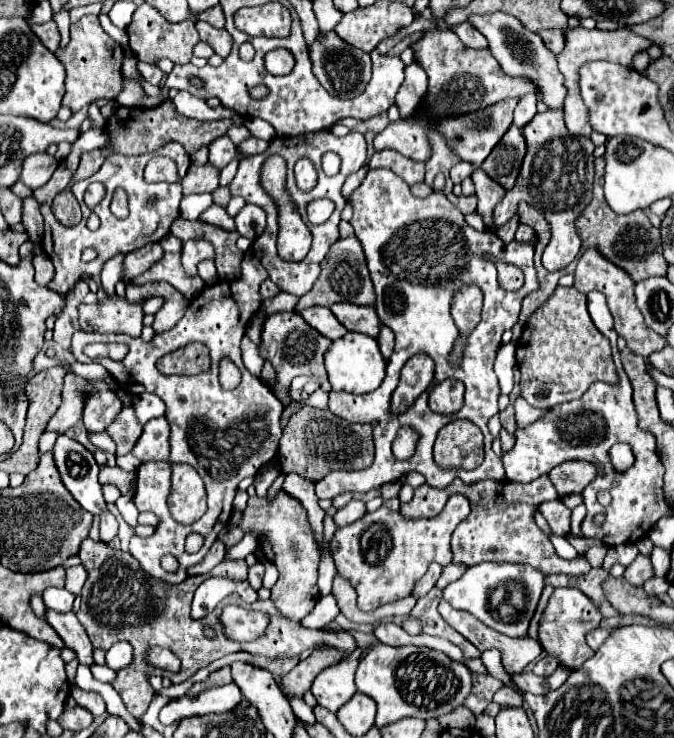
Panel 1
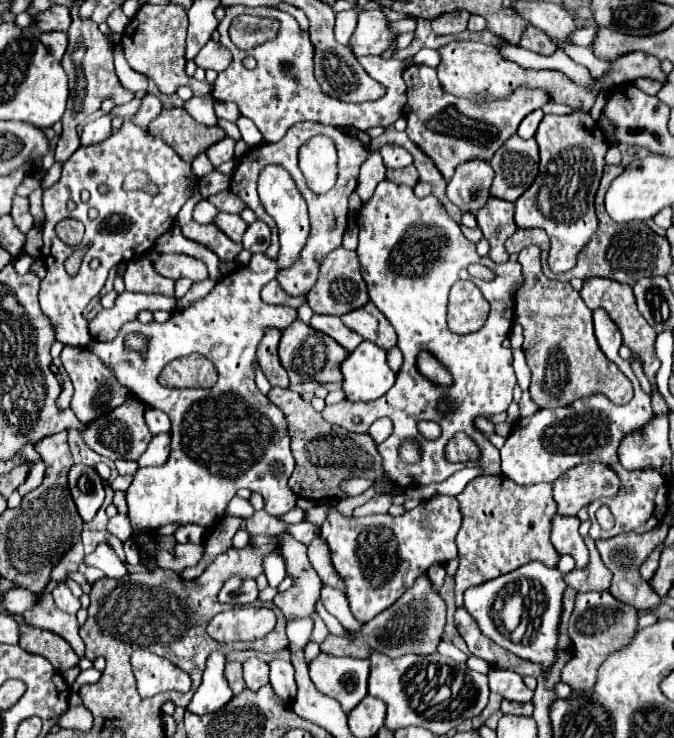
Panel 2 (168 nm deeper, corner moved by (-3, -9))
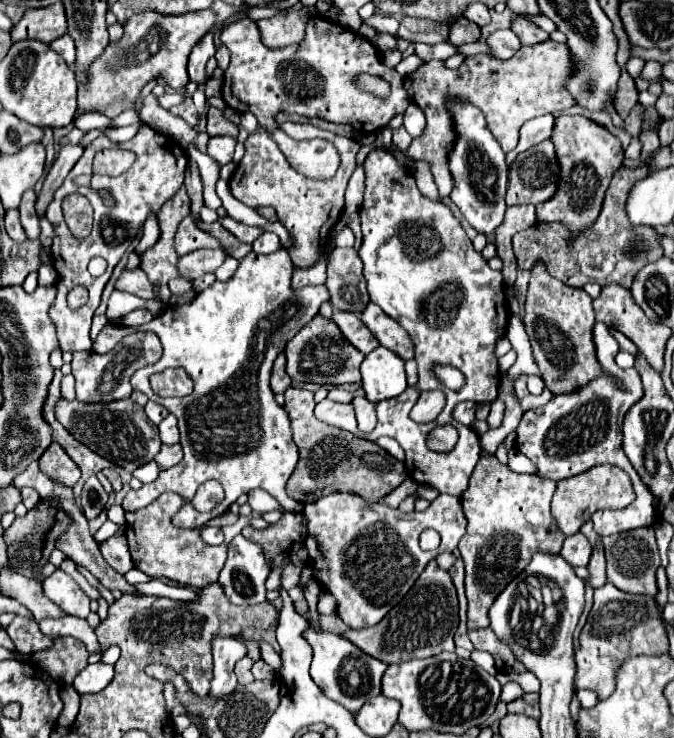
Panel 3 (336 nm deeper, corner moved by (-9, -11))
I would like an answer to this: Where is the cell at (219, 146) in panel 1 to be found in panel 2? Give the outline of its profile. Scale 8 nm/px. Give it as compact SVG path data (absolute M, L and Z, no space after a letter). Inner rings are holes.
M225 137L225 139L221 139L209 147L207 157L217 167L217 165L233 159L233 149L235 149L235 141L231 137Z

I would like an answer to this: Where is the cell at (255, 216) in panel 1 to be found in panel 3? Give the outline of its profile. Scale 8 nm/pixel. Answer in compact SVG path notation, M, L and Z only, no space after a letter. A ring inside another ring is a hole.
M263 233L263 235L259 235L259 239L253 241L253 251L257 255L269 255L277 249L281 249L281 241L275 233Z

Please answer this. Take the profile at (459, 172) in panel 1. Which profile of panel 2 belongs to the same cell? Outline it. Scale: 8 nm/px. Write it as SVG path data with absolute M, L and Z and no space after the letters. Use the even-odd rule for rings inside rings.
M469 159L457 165L451 181L447 183L447 197L463 211L477 213L491 197L491 183L495 171L485 159Z

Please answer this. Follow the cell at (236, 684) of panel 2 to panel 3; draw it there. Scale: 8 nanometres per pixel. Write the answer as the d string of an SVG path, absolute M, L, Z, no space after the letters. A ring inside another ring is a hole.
M243 657L241 661L237 661L237 665L235 665L235 675L237 675L237 679L239 679L239 685L249 685L249 683L255 681L253 675L251 675L251 665L253 665L253 661L251 661L249 657Z

